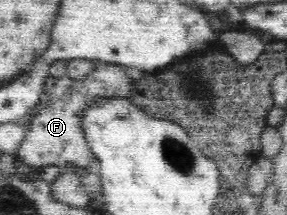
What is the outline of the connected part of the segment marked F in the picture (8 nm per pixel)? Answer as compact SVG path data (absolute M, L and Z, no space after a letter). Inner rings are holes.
M116 64L92 69L82 81L70 79L66 75L58 79L49 76L44 83L44 89L50 95L50 101L42 103L37 111L24 121L26 133L24 141L16 150L18 162L37 169L54 165L73 167L78 171L95 160L81 126L82 115L88 105L110 97L132 100L139 93L139 85L130 83L130 77L122 73L122 69L116 67Z

